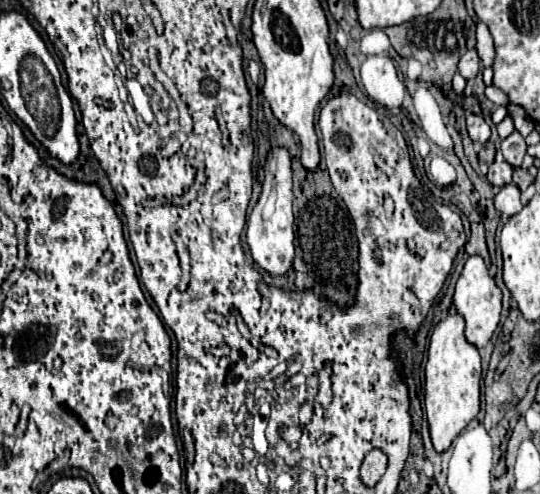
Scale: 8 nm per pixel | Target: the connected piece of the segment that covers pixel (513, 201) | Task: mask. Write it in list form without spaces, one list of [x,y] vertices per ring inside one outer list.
[[[515,183],[501,187],[501,191],[495,195],[495,209],[503,215],[503,217],[511,217],[515,213],[519,213],[523,209],[521,203],[521,191]]]

